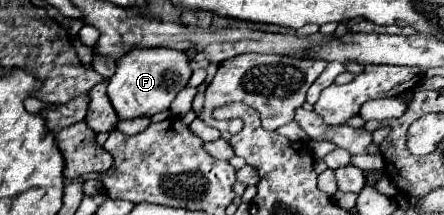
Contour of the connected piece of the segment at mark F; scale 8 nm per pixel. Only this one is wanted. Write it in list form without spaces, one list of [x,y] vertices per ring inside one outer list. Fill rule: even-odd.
[[[133,49],[133,53],[127,53],[117,61],[117,71],[109,79],[107,93],[119,119],[153,117],[155,113],[169,109],[177,93],[187,85],[191,73],[189,53],[175,49]]]

